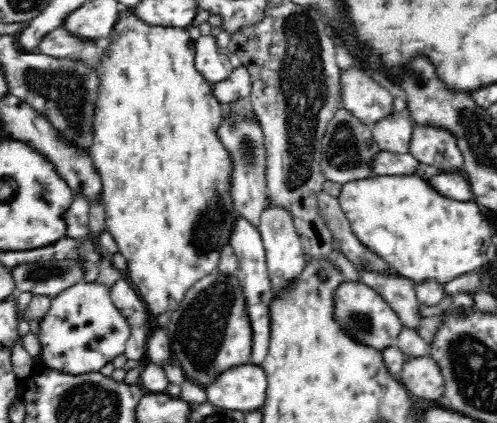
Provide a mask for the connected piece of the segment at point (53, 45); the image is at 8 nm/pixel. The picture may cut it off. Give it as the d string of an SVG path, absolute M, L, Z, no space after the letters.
M59 27L43 36L37 52L58 59L81 61L95 58L99 61L103 58L103 54L107 52L107 42L101 40L89 41L89 39L71 35L65 27Z

